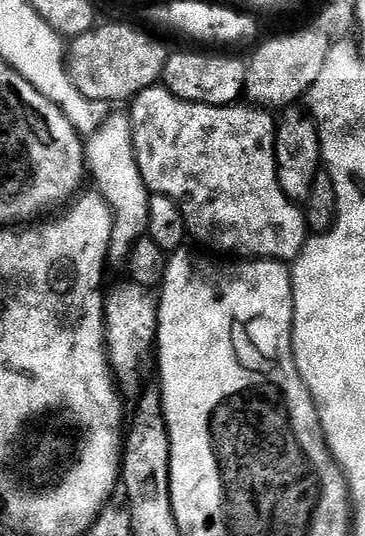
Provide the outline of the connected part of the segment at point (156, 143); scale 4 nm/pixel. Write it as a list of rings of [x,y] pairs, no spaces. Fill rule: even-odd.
[[[163,94],[159,102],[153,105],[149,110],[149,130],[143,128],[141,130],[132,131],[132,149],[135,153],[135,161],[138,164],[138,172],[142,176],[145,184],[151,184],[148,193],[157,195],[165,195],[171,197],[176,202],[181,202],[181,212],[185,217],[186,227],[197,239],[203,244],[208,244],[211,248],[216,248],[219,252],[236,252],[239,258],[258,258],[260,260],[271,259],[291,262],[302,253],[304,245],[309,239],[309,231],[307,232],[307,220],[302,208],[296,201],[291,200],[287,196],[287,191],[281,186],[280,180],[283,178],[283,165],[275,161],[275,144],[295,144],[297,138],[289,138],[287,132],[291,132],[293,128],[289,128],[287,117],[298,118],[305,114],[302,107],[288,107],[286,116],[282,117],[277,124],[270,111],[263,107],[254,107],[249,104],[234,105],[216,105],[207,103],[197,103],[195,100],[183,100],[179,96]]]

